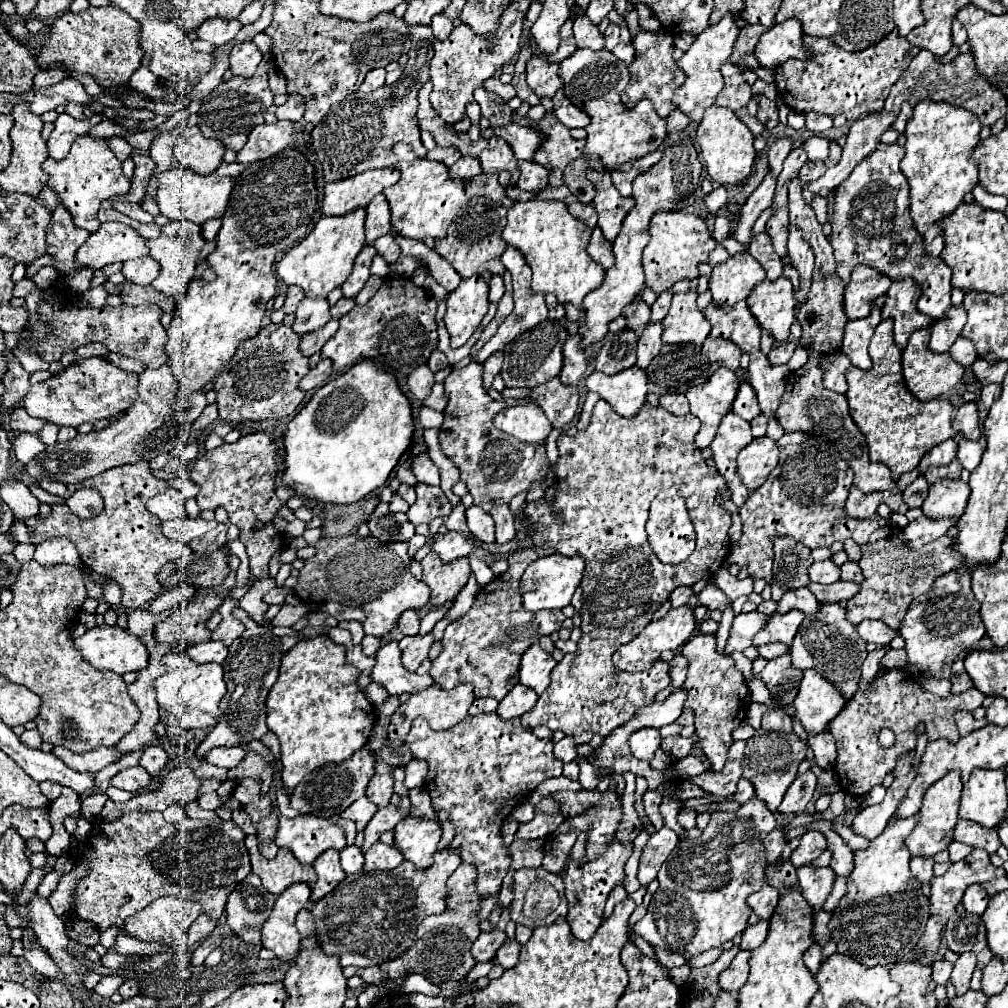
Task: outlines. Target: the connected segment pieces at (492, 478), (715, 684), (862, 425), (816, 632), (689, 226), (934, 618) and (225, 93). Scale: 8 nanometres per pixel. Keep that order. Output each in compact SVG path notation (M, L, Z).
M471 362L461 370L453 370L443 382L449 402L443 410L443 424L439 426L439 444L441 452L459 468L461 480L467 484L475 504L491 512L491 506L509 504L513 496L529 492L535 482L545 482L549 462L545 462L545 444L523 444L493 426L491 418L503 410L503 404L495 402L483 390L481 374L483 366Z
M699 634L693 636L681 650L681 654L689 662L687 680L683 684L683 690L687 690L687 702L685 708L691 708L695 714L695 738L699 744L699 750L705 758L705 764L709 770L719 772L727 760L727 750L733 744L733 730L745 720L751 698L749 688L745 684L745 678L741 670L735 668L735 662L727 654L717 652L715 636Z
M881 320L869 344L873 368L863 372L857 368L847 370L847 400L851 418L867 438L869 458L883 462L891 470L891 478L899 480L903 472L917 468L919 460L937 444L955 436L951 430L953 406L947 400L917 400L905 386L901 372L901 350L893 342L893 320Z
M821 604L819 614L807 616L803 624L799 626L799 632L791 644L791 658L793 658L795 668L817 670L827 682L839 688L845 700L851 700L851 696L855 696L855 690L859 690L861 664L867 658L865 646L867 644L859 638L855 626L847 622L845 608L837 604Z
M663 210L653 214L649 224L649 234L651 234L651 240L643 250L645 286L649 286L657 294L661 294L663 290L669 290L679 280L689 280L689 282L695 280L699 276L697 266L701 262L709 262L709 252L715 250L717 246L703 218L687 212Z
M961 566L949 574L943 574L933 588L911 602L899 634L905 640L907 660L917 666L925 678L951 678L951 664L963 650L973 646L985 636L985 626L979 618L979 602L971 592L971 572Z
M271 53L263 56L263 62L257 66L257 72L251 78L231 78L227 82L221 82L213 88L211 94L207 94L201 102L201 108L197 112L199 128L207 138L215 138L223 142L225 146L239 150L247 142L247 134L257 126L263 124L265 110L273 104L273 94L269 90L267 74L276 67Z

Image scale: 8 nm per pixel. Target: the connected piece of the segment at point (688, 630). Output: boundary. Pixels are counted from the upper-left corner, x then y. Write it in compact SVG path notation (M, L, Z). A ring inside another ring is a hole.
M679 606L679 608L671 608L661 620L657 622L649 622L647 628L643 628L631 642L619 646L619 650L615 650L615 654L611 656L611 660L615 662L615 668L619 670L627 670L627 672L641 672L651 668L661 652L665 650L677 650L679 646L683 646L691 634L695 630L695 618L693 618L693 610L689 606Z

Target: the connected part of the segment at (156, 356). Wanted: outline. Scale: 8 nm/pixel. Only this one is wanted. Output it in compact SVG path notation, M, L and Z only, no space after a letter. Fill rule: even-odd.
M41 302L39 316L43 322L51 326L53 336L49 336L45 342L35 344L35 352L41 354L47 362L55 362L61 358L65 350L77 350L79 346L87 342L103 342L107 350L119 352L131 358L137 358L145 362L145 368L159 368L167 362L165 354L165 342L167 334L161 326L161 314L159 306L143 304L143 306L103 306L103 308L77 308L77 306L65 306L63 310L55 310L49 302Z

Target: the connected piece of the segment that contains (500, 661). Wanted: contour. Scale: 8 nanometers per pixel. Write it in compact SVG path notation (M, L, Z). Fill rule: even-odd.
M531 549L509 554L507 571L497 576L491 584L483 586L471 610L445 628L445 636L441 640L443 652L433 660L433 666L429 670L435 684L451 690L459 684L469 682L473 684L477 698L491 696L495 700L501 700L519 682L521 654L531 644L535 644L539 636L557 632L565 620L561 610L531 614L521 608L520 580L527 566L537 558L537 553Z

